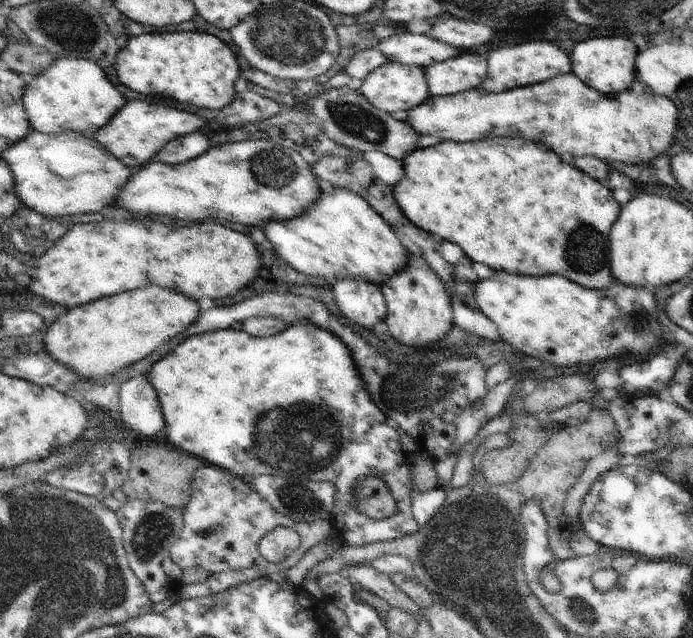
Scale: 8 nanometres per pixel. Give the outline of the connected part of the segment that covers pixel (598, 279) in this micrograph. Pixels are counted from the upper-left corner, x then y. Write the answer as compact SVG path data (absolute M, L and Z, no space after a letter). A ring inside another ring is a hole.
M488 138L488 140L480 140L480 142L461 143L458 141L442 141L434 146L416 148L409 152L402 159L404 169L404 180L398 181L393 186L394 200L399 204L400 210L404 216L422 230L435 235L439 240L450 240L456 242L474 262L482 262L488 264L495 271L514 272L514 274L530 274L530 276L538 277L546 274L560 274L564 278L568 278L573 283L582 285L589 289L605 289L614 282L612 274L610 274L610 250L608 250L608 232L610 232L613 222L618 218L622 206L612 197L613 191L607 186L600 184L597 180L592 180L590 176L586 176L584 172L580 172L578 168L564 164L562 158L548 150L542 144L536 144L531 140L522 140L522 138Z

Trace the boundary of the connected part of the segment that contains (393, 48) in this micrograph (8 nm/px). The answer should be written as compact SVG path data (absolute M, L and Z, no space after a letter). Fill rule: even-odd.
M400 32L384 39L377 46L388 61L405 65L418 65L424 69L442 61L459 57L464 50L429 37L426 34L415 35Z

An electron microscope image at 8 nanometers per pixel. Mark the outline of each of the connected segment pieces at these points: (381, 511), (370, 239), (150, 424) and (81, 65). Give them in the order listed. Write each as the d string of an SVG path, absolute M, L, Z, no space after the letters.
M358 476L350 495L356 510L371 519L384 520L397 511L389 486L376 476Z
M318 180L321 188L320 198L313 203L309 211L298 219L270 222L264 228L266 238L274 244L280 258L284 258L292 268L307 276L336 278L338 281L355 278L374 283L381 288L390 277L407 266L410 252L398 239L392 227L360 195L335 187L331 182Z
M144 376L128 379L119 392L119 413L127 428L146 438L158 438L166 426L154 387Z
M90 59L55 60L40 76L28 80L23 105L34 131L61 135L65 131L93 136L128 102L124 90Z

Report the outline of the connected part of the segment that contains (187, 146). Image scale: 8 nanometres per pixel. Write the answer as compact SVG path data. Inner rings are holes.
M196 131L195 133L175 138L170 141L168 146L164 146L160 150L160 154L153 156L153 160L170 165L194 160L194 158L198 158L200 154L204 154L210 148L206 136L204 131Z

